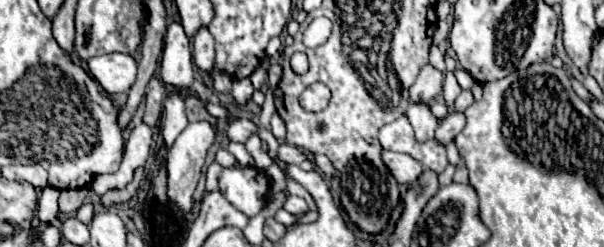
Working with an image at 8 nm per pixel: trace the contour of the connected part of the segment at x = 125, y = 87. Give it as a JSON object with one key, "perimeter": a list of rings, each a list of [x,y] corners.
{"perimeter":[[[102,54],[88,60],[90,74],[108,94],[128,92],[136,80],[136,60],[130,54]]]}

